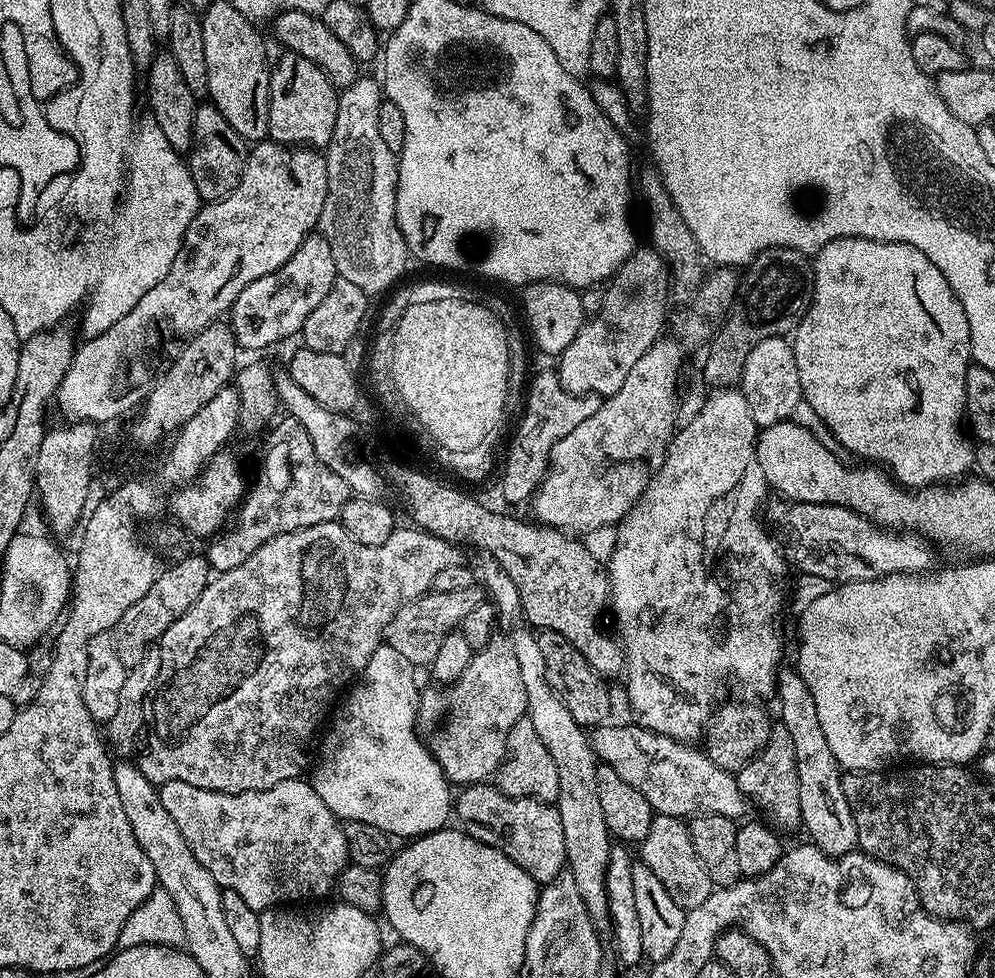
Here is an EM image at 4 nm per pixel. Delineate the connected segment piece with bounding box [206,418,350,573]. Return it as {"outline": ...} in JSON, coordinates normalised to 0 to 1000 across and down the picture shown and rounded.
{"outline":[[[278,428],[268,443],[269,451],[265,454],[265,467],[261,470],[257,492],[254,495],[252,492],[246,502],[241,518],[235,525],[235,535],[224,545],[225,552],[217,550],[210,555],[214,556],[207,563],[207,572],[218,586],[243,579],[243,575],[247,575],[259,558],[279,546],[341,533],[344,517],[348,517],[352,510],[348,493],[344,493],[336,481],[320,472],[320,464],[316,464],[316,455],[312,453],[312,444],[304,440],[299,430],[284,428]]]}

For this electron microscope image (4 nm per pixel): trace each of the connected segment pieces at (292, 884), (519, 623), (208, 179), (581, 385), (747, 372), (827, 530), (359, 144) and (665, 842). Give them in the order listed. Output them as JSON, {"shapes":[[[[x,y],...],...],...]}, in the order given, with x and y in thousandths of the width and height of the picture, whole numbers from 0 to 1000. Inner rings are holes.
{"shapes":[[[[309,797],[279,800],[262,810],[212,810],[191,804],[191,800],[176,798],[160,803],[159,809],[167,832],[171,832],[179,849],[183,849],[187,865],[195,869],[195,877],[211,890],[222,910],[239,914],[239,918],[244,918],[247,926],[256,933],[328,915],[339,907],[343,892],[352,882],[343,839],[330,827],[328,820],[320,816]]],[[[486,566],[481,571],[483,573],[476,577],[476,593],[485,600],[493,617],[498,619],[502,641],[517,661],[517,669],[521,672],[521,682],[525,688],[525,701],[529,701],[529,735],[537,738],[537,746],[541,755],[545,755],[545,763],[549,763],[553,775],[557,775],[557,783],[561,783],[561,817],[557,821],[565,836],[565,853],[569,853],[570,887],[577,898],[577,906],[581,906],[581,914],[585,914],[589,922],[589,930],[596,945],[600,950],[610,950],[613,942],[609,918],[609,885],[617,859],[611,854],[609,836],[605,836],[605,823],[601,817],[599,770],[595,768],[592,749],[585,743],[584,737],[579,736],[573,726],[569,726],[565,714],[549,693],[549,673],[545,665],[541,665],[540,647],[526,631],[525,611],[521,607],[521,599],[517,599],[517,591],[505,583],[496,570]]],[[[211,104],[202,105],[198,109],[193,137],[195,142],[188,156],[187,167],[195,190],[199,194],[202,206],[222,204],[224,200],[231,198],[231,194],[235,194],[235,190],[239,190],[245,167],[249,165],[250,148]]],[[[654,252],[640,253],[633,264],[619,277],[619,281],[610,287],[607,294],[605,317],[594,325],[588,326],[585,337],[581,337],[581,346],[569,354],[569,358],[561,365],[561,383],[565,395],[578,405],[602,405],[610,407],[616,405],[629,391],[629,382],[637,378],[637,370],[653,358],[653,354],[664,347],[667,335],[667,306],[673,303],[673,279],[664,266],[659,255]]],[[[775,344],[762,350],[762,354],[758,354],[758,358],[754,358],[750,365],[742,397],[754,415],[754,423],[761,439],[767,440],[787,429],[796,429],[800,416],[805,416],[806,406],[802,391],[802,370],[798,370],[795,351],[786,344]]],[[[780,509],[775,515],[776,512],[771,516],[770,528],[772,524],[777,538],[785,546],[783,555],[792,563],[791,574],[801,581],[801,586],[853,597],[859,593],[885,593],[887,589],[933,587],[942,580],[942,561],[928,548],[877,536],[849,515],[793,513],[788,509]]],[[[363,77],[351,90],[341,95],[340,117],[334,140],[328,152],[330,166],[330,193],[328,207],[324,207],[324,219],[320,230],[321,240],[328,243],[332,260],[336,260],[338,281],[348,288],[356,288],[371,301],[386,299],[406,278],[412,267],[412,259],[398,226],[398,169],[399,156],[392,154],[384,145],[380,133],[380,108],[384,101],[381,81]]],[[[656,833],[653,853],[649,853],[649,857],[643,860],[641,870],[642,878],[653,885],[653,890],[657,890],[657,894],[665,901],[665,906],[669,906],[673,918],[677,918],[683,928],[690,930],[714,918],[718,906],[710,890],[706,890],[702,873],[697,873],[697,861],[693,861],[691,844],[684,835]]]]}

